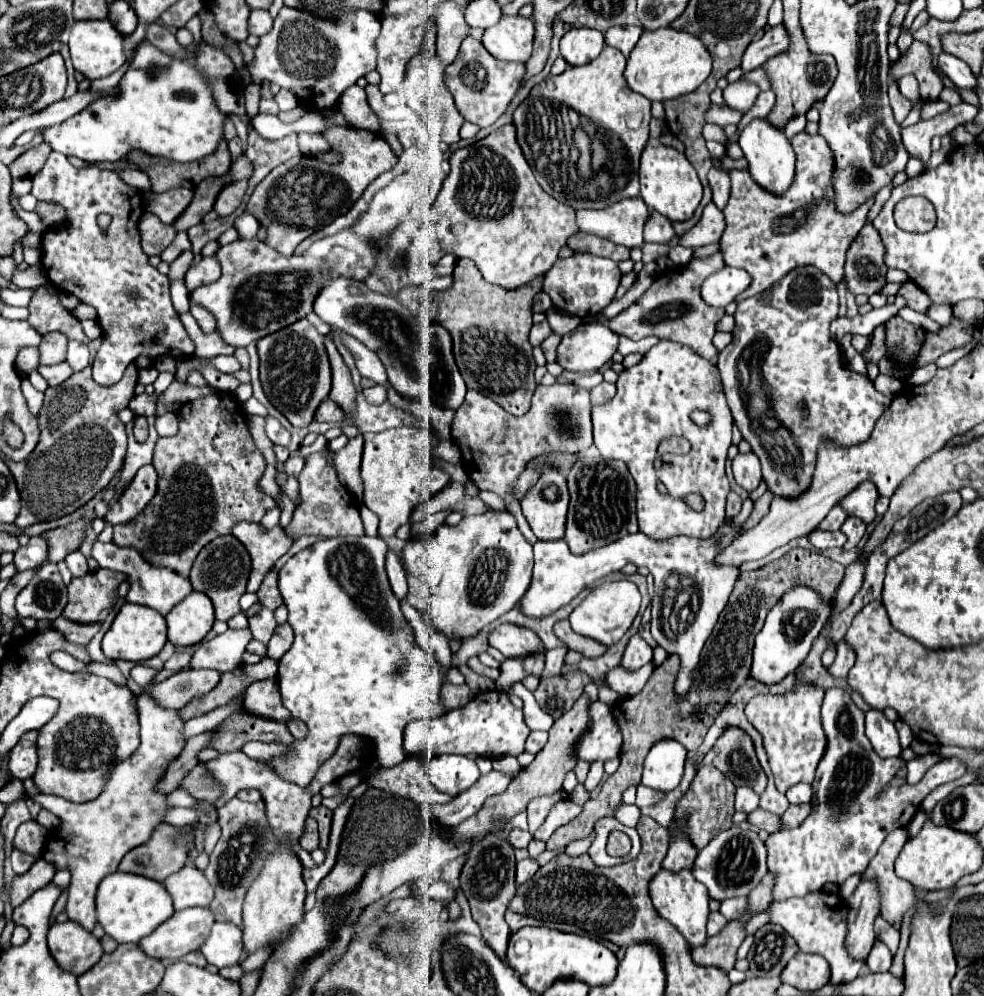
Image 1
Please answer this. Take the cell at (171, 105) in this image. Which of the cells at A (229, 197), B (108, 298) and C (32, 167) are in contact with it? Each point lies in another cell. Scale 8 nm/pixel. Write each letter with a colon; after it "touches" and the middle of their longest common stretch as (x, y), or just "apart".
A: apart
B: touches (60, 152)
C: touches (49, 144)

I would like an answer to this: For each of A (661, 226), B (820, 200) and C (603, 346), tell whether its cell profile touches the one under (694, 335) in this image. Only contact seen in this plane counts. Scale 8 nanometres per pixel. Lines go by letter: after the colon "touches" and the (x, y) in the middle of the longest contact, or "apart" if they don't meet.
A: apart
B: touches (722, 256)
C: touches (611, 329)

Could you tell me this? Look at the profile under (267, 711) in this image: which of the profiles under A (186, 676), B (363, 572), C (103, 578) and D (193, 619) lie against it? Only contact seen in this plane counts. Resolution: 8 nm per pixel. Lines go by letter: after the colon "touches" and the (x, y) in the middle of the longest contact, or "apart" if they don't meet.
A: apart
B: touches (281, 698)
C: apart
D: apart

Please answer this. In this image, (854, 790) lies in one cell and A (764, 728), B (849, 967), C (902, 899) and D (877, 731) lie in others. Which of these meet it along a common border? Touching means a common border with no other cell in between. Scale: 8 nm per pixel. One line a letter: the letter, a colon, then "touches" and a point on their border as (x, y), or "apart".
A: touches (823, 731)
B: touches (797, 896)
C: touches (880, 845)
D: touches (871, 744)

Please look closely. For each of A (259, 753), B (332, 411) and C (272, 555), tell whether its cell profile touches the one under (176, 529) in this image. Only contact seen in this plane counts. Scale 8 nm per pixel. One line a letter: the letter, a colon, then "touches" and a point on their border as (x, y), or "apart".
A: apart
B: apart
C: touches (243, 522)

